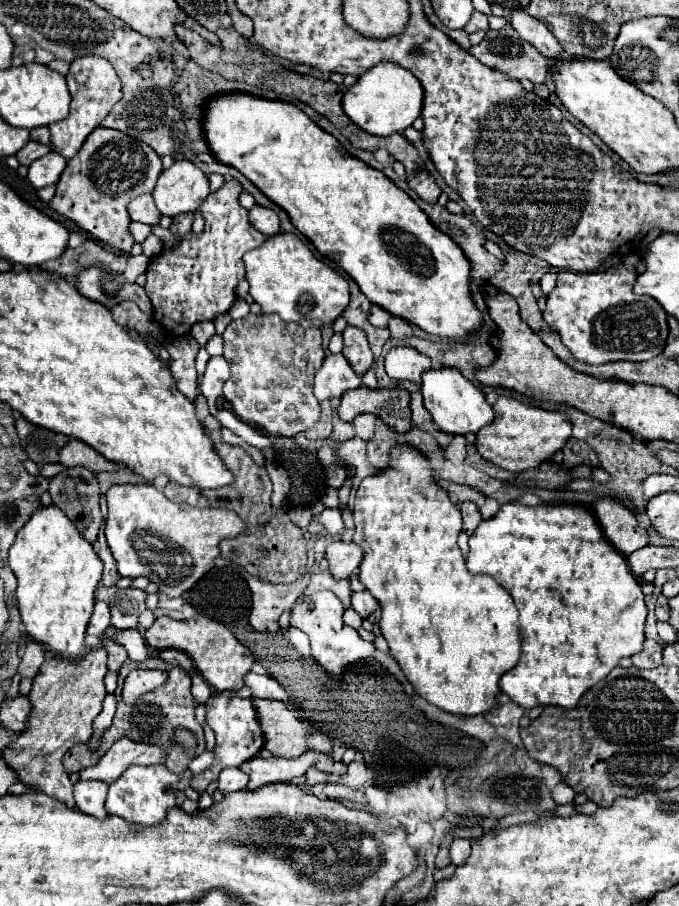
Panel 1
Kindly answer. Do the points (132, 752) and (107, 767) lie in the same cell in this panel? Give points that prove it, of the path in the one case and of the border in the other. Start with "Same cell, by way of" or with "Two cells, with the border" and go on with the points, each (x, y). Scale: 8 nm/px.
Same cell, by way of (119, 761)

